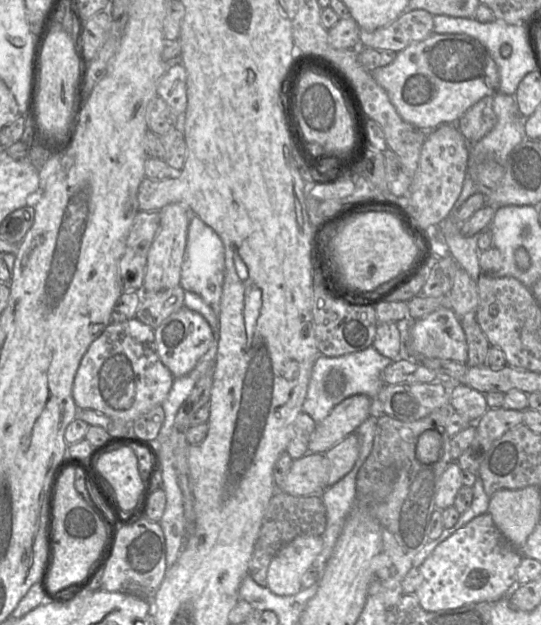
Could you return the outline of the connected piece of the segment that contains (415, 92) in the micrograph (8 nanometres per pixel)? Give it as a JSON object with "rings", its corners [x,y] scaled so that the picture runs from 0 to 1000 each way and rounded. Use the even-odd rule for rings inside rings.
{"rings":[[[799,53],[787,62],[736,83],[719,104],[697,109],[686,117],[695,131],[712,142],[741,189],[784,210],[800,210],[819,198],[843,198],[887,158],[913,152],[922,144],[924,133],[919,104],[898,75],[861,54]]]}

